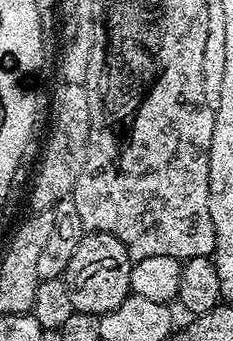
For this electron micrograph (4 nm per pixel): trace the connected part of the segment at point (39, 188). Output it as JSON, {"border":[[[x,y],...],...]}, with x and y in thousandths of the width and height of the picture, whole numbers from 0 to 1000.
{"border":[[[249,243],[253,255],[219,276],[219,372],[202,381],[202,419],[133,534],[137,619],[232,616],[270,581],[300,581],[322,560],[348,493],[365,493],[365,457],[382,446],[382,282],[361,246]]]}

